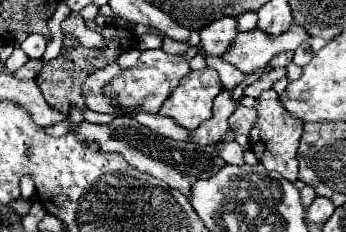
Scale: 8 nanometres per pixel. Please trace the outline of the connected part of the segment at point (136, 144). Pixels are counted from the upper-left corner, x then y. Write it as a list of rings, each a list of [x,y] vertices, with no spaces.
[[[116,117],[114,121],[110,121],[106,125],[96,125],[96,123],[82,121],[80,125],[72,127],[72,133],[84,145],[92,145],[94,143],[98,147],[98,151],[120,153],[138,171],[148,173],[148,175],[152,175],[156,179],[162,179],[172,189],[178,189],[184,195],[190,195],[190,187],[194,185],[194,181],[212,177],[224,165],[224,161],[218,157],[214,145],[200,147],[200,145],[192,145],[192,143],[172,141],[172,139],[166,139],[166,137],[150,131],[148,127],[136,123],[136,119]]]

